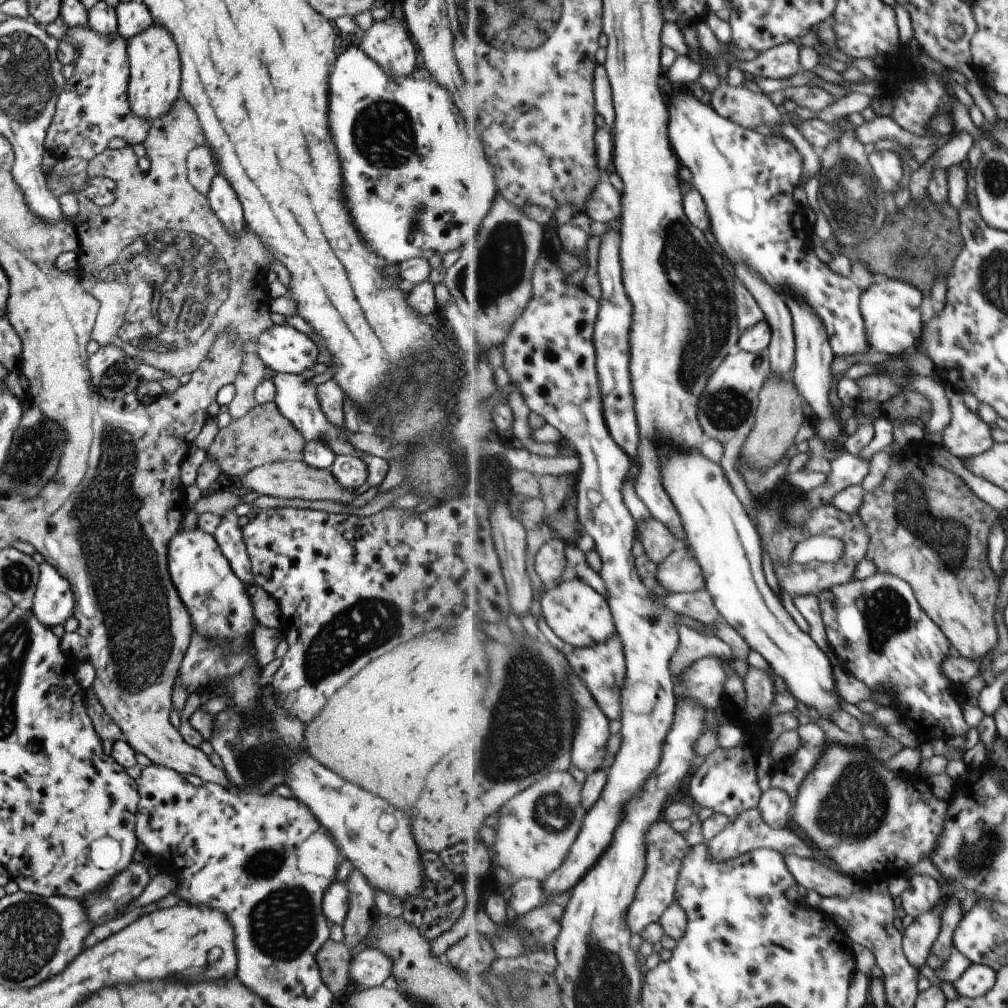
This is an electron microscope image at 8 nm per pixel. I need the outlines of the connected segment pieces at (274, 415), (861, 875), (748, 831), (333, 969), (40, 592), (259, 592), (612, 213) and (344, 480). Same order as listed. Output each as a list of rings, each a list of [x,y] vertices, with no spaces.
[[[273,403],[256,405],[238,420],[215,434],[206,453],[219,465],[225,475],[239,477],[253,468],[276,461],[300,461],[305,441],[301,434],[279,414]]]
[[[828,742],[826,751],[819,764],[807,775],[805,782],[799,791],[799,796],[795,801],[794,820],[799,827],[806,832],[807,836],[822,850],[830,859],[834,861],[840,871],[852,876],[855,880],[859,880],[871,887],[877,882],[887,881],[893,876],[898,876],[900,873],[906,873],[909,868],[917,866],[921,860],[928,858],[932,860],[932,854],[937,850],[940,844],[940,836],[946,828],[946,820],[950,809],[950,801],[941,800],[934,795],[930,782],[927,779],[918,776],[917,774],[897,774],[888,768],[885,768],[885,763],[881,762],[876,756],[873,756],[868,751],[850,749],[836,743]]]
[[[758,809],[742,812],[731,824],[727,825],[709,844],[710,856],[715,861],[731,861],[741,855],[751,853],[755,849],[770,848],[784,855],[799,855],[803,858],[813,856],[813,848],[809,841],[803,840],[797,832],[791,829],[776,829],[761,816]]]
[[[328,939],[315,954],[315,959],[321,981],[332,994],[350,988],[348,967],[352,955],[341,942]]]
[[[45,562],[38,566],[38,582],[28,611],[49,628],[63,624],[74,612],[70,585]]]
[[[244,584],[244,588],[247,592],[254,620],[257,624],[268,629],[280,628],[281,616],[276,601],[256,584]]]
[[[603,180],[587,202],[587,214],[595,222],[613,222],[621,218],[621,210],[623,198],[619,196],[619,190],[609,180]]]
[[[357,454],[335,455],[328,471],[343,489],[349,491],[356,489],[366,482],[366,465]]]

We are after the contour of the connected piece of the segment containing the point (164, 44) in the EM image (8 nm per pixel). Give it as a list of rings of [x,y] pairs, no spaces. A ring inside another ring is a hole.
[[[153,22],[126,39],[126,47],[129,73],[126,95],[129,110],[144,120],[153,120],[166,113],[179,96],[180,60],[177,58],[177,48],[169,32]]]

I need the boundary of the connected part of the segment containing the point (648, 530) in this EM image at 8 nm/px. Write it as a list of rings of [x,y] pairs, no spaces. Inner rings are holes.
[[[655,518],[647,523],[642,523],[637,532],[645,554],[657,566],[674,553],[679,542],[667,524],[661,523]]]

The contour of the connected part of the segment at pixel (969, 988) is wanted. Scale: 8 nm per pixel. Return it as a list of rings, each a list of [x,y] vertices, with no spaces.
[[[973,963],[951,986],[961,997],[976,999],[989,994],[995,986],[997,971],[987,965]]]

